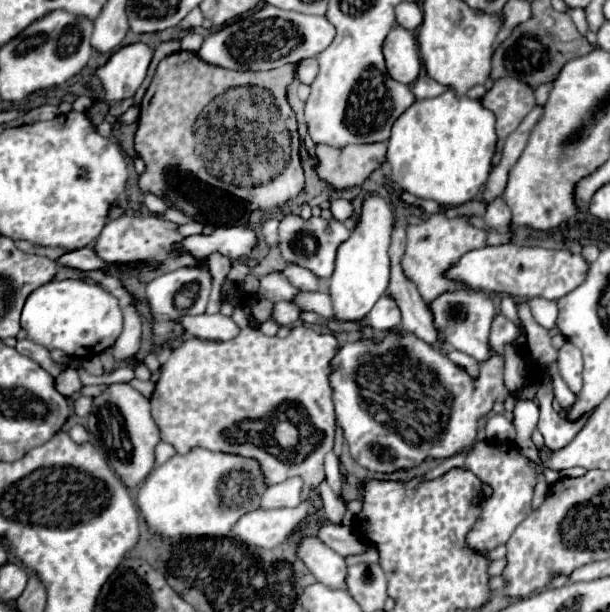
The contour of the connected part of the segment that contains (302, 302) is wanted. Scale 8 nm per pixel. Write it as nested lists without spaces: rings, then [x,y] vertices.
[[[299,292],[295,294],[293,304],[299,308],[299,312],[315,312],[321,318],[333,316],[331,298],[327,292]]]

